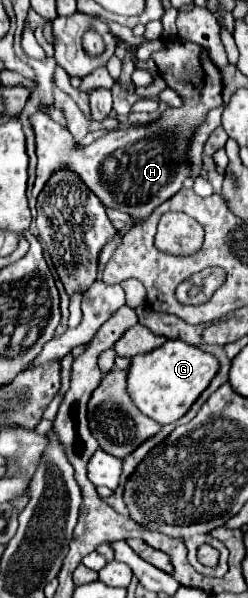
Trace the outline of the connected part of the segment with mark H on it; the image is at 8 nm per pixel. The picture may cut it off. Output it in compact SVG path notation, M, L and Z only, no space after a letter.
M175 37L167 41L163 51L151 55L157 63L159 75L175 89L181 99L181 109L167 109L161 119L149 127L129 127L125 131L111 131L91 145L79 145L67 127L51 121L47 113L39 111L31 117L35 135L37 135L37 179L35 179L32 196L37 198L45 187L51 173L59 169L73 169L75 175L101 199L105 207L115 207L129 213L135 221L145 221L155 207L175 195L183 181L189 177L189 165L185 159L185 149L189 143L191 129L203 121L205 113L211 107L221 105L221 73L209 61L203 47Z

